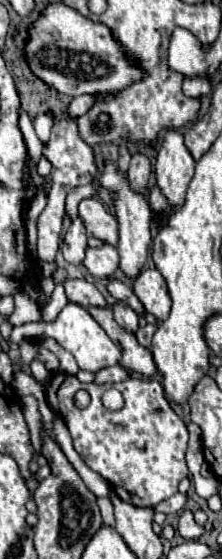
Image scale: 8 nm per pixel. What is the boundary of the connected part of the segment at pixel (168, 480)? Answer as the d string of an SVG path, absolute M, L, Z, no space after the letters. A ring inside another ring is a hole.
M53 373L53 379L45 387L47 403L53 409L55 415L59 415L65 425L69 427L69 433L73 437L73 447L81 455L81 459L87 463L89 469L99 473L115 491L117 497L121 497L125 503L131 503L135 507L153 507L163 499L169 499L177 493L177 485L181 479L189 477L187 465L185 465L185 451L187 451L187 427L177 417L177 413L171 409L169 401L163 395L163 387L157 379L141 379L141 377L129 377L121 383L79 383L75 375L65 373ZM115 387L121 391L125 405L119 411L109 411L101 403L101 395L105 389ZM83 389L89 393L91 403L83 409L75 405L75 393Z

